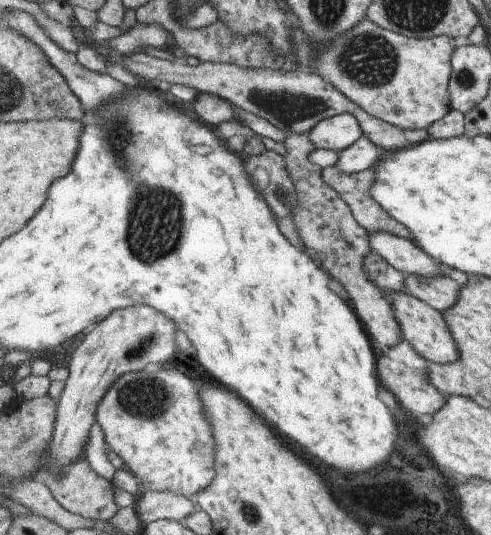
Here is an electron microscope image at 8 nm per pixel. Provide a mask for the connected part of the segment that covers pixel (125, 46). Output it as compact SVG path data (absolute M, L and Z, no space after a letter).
M137 22L126 33L113 38L111 48L117 53L129 55L143 46L151 48L165 46L169 42L169 38L171 38L171 32L165 26Z

